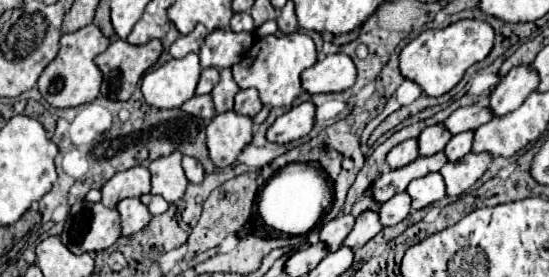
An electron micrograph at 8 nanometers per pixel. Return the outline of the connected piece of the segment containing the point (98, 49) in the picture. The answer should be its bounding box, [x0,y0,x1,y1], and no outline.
[37,24,109,108]

